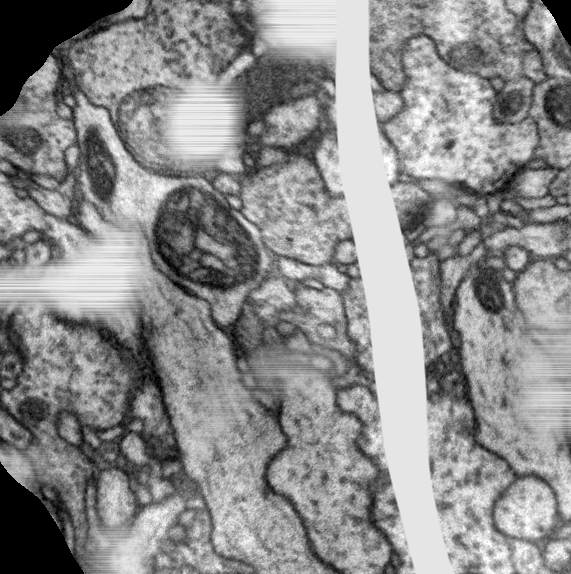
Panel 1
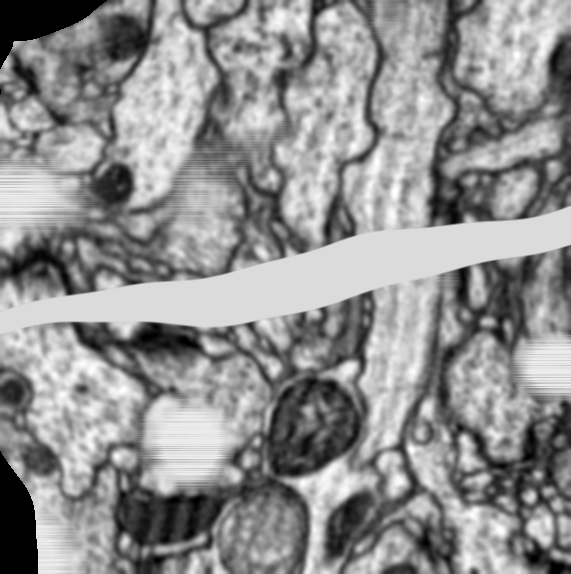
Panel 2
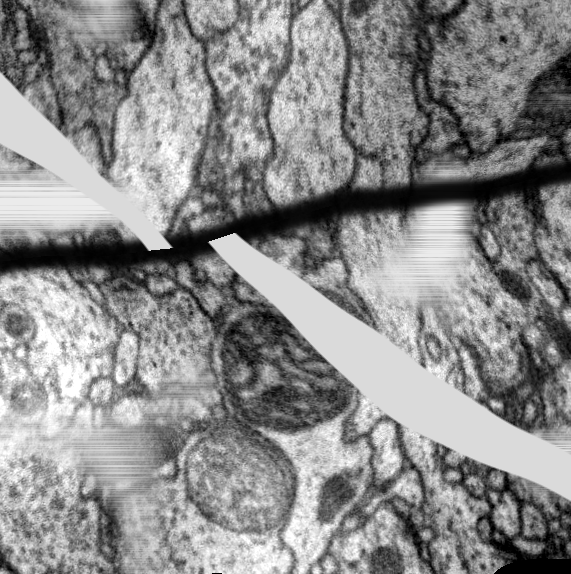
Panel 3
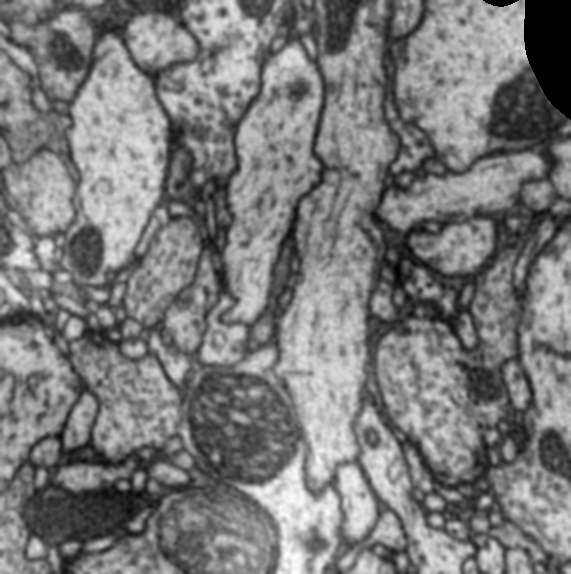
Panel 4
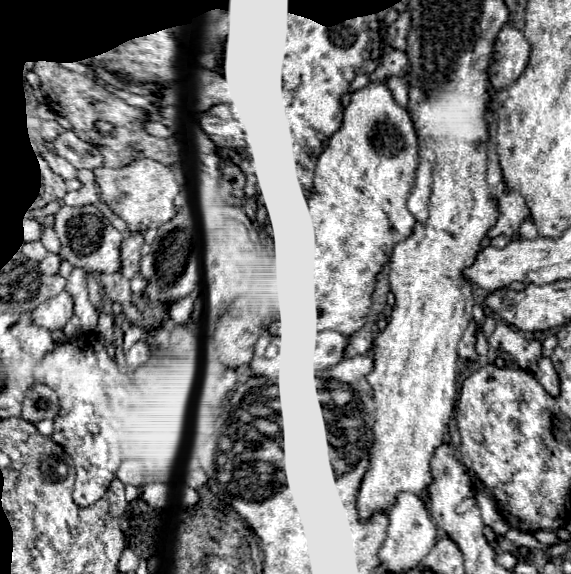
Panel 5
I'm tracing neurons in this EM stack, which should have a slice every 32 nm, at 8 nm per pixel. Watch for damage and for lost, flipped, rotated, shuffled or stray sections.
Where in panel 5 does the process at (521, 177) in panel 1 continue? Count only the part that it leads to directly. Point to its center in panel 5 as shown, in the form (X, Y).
(56, 313)

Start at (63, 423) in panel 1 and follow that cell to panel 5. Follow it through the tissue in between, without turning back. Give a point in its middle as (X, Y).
(549, 379)

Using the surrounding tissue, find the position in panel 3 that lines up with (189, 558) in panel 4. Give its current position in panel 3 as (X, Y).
(209, 500)

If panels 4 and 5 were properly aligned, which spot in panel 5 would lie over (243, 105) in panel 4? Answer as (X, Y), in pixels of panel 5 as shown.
(325, 139)

